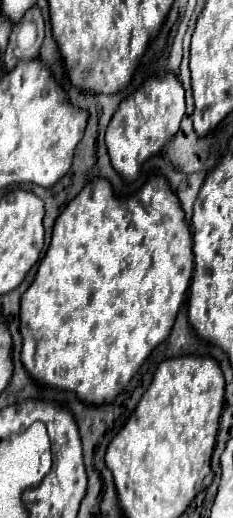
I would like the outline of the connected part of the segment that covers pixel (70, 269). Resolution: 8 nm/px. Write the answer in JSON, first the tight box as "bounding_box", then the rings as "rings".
{"bounding_box":[20,176,194,406],"rings":[[[150,176],[148,182],[142,186],[140,192],[136,192],[128,200],[120,200],[114,196],[112,186],[104,178],[94,178],[90,180],[82,192],[62,210],[62,214],[54,222],[54,232],[52,232],[52,242],[50,248],[36,272],[36,278],[32,286],[22,294],[22,322],[20,322],[20,332],[22,332],[22,364],[28,370],[28,374],[42,384],[60,388],[60,390],[72,390],[84,404],[100,406],[100,404],[110,404],[112,398],[120,396],[132,376],[140,370],[144,360],[150,356],[150,352],[168,338],[174,318],[186,298],[190,278],[194,270],[194,254],[192,254],[192,234],[188,224],[184,222],[184,212],[180,208],[180,202],[176,194],[170,190],[168,180],[162,176]]]}

